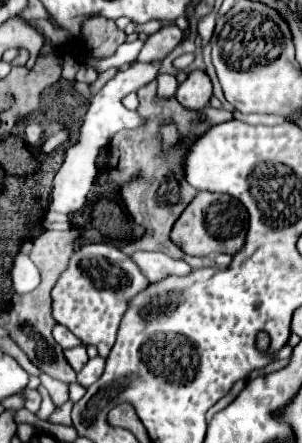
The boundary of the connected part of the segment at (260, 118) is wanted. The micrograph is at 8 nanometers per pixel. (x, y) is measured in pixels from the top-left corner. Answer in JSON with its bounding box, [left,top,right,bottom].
[233,111,285,125]

